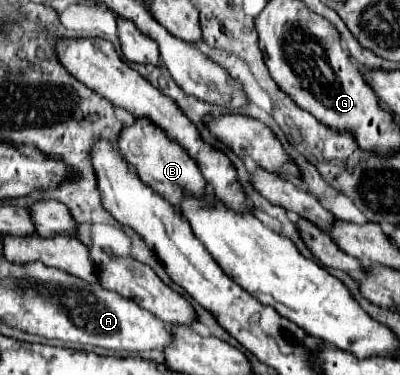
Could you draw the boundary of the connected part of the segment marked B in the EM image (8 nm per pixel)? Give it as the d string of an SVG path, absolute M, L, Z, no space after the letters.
M135 118L133 124L121 128L119 152L123 154L123 158L129 164L133 164L137 168L139 178L147 186L151 186L155 192L159 192L167 202L171 202L171 206L175 210L179 210L185 190L189 190L191 194L197 194L197 196L205 194L207 182L205 182L197 162L183 150L183 146L179 146L175 140L167 138L163 134L163 130L159 130L159 126L155 126L153 122L147 122L147 118Z

